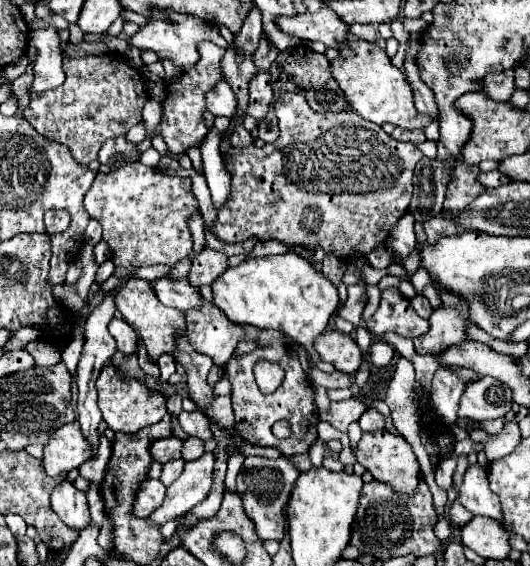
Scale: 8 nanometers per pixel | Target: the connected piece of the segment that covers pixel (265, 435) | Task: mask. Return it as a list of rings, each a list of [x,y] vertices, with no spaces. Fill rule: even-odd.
[[[262,330],[256,344],[258,344],[258,348],[248,352],[248,354],[234,354],[224,368],[224,374],[228,376],[230,386],[232,386],[230,398],[232,398],[234,418],[236,418],[234,428],[244,442],[256,444],[256,446],[262,446],[262,448],[278,448],[284,458],[292,458],[296,454],[308,452],[308,448],[318,438],[318,432],[316,432],[318,408],[314,406],[314,394],[312,394],[312,388],[306,384],[306,374],[300,366],[298,354],[288,344],[284,344],[284,336],[278,334],[278,330]],[[262,358],[280,364],[286,372],[284,382],[272,394],[262,394],[256,386],[256,380],[254,380],[252,368]],[[278,420],[288,420],[290,426],[292,426],[292,434],[286,440],[278,440],[270,432],[272,424],[278,422]]]

